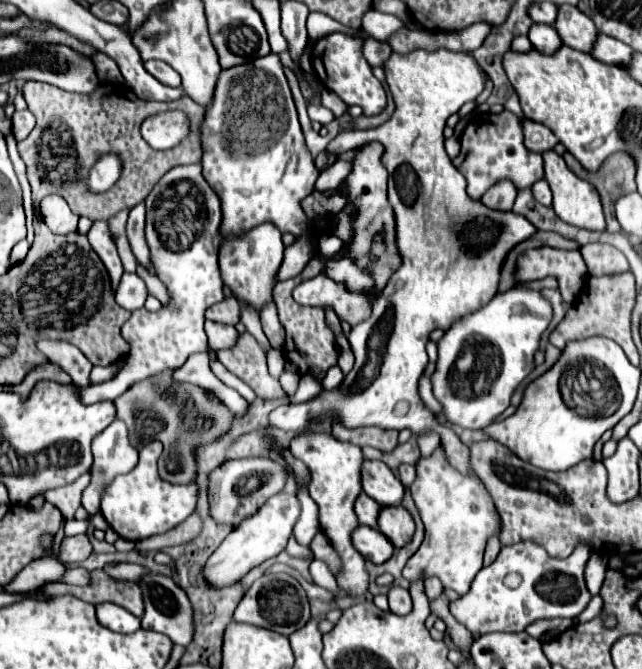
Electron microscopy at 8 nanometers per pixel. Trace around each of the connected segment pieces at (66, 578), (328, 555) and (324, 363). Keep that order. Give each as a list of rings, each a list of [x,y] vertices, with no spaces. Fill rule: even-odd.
[[[81,566],[77,568],[67,568],[63,574],[63,582],[67,584],[77,584],[77,586],[85,586],[89,582],[89,572]]]
[[[319,532],[312,540],[310,549],[314,555],[314,558],[324,560],[335,576],[341,568],[341,559],[338,554],[333,550],[329,539],[323,532]]]
[[[298,275],[283,282],[277,282],[273,288],[273,298],[277,306],[283,306],[283,322],[291,322],[295,324],[295,336],[299,336],[301,340],[301,352],[299,352],[299,372],[305,374],[307,370],[311,374],[315,374],[317,380],[323,380],[327,368],[331,368],[333,364],[337,364],[337,344],[335,344],[335,336],[333,332],[325,326],[325,312],[323,308],[303,308],[299,306],[292,298],[293,289],[302,282],[301,275]]]

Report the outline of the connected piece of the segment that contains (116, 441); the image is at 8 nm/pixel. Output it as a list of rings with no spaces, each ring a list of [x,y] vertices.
[[[115,420],[107,426],[107,430],[103,430],[103,434],[99,434],[93,442],[93,466],[91,466],[91,482],[89,486],[83,490],[83,496],[81,496],[81,504],[83,508],[89,512],[89,514],[97,514],[99,512],[99,506],[101,506],[101,496],[103,496],[103,490],[113,482],[113,478],[117,474],[127,474],[135,468],[135,464],[139,462],[139,452],[135,448],[131,448],[129,444],[129,438],[127,438],[127,428],[125,428],[125,422],[123,420]]]

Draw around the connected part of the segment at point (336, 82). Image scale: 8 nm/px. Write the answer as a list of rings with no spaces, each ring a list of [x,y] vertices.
[[[333,32],[333,34],[315,42],[315,46],[313,46],[313,67],[318,79],[331,92],[335,92],[345,104],[361,106],[363,114],[373,116],[373,114],[379,114],[385,108],[387,96],[385,96],[381,82],[373,76],[371,66],[363,58],[361,46],[363,46],[361,38],[355,38],[355,36],[349,36],[349,34],[343,34],[343,32]]]

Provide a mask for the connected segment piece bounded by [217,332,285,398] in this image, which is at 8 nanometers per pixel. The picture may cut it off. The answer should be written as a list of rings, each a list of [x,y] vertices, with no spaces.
[[[249,332],[239,334],[237,344],[227,350],[217,350],[217,360],[241,378],[259,398],[281,398],[285,396],[279,382],[267,372],[266,352],[255,342]]]

